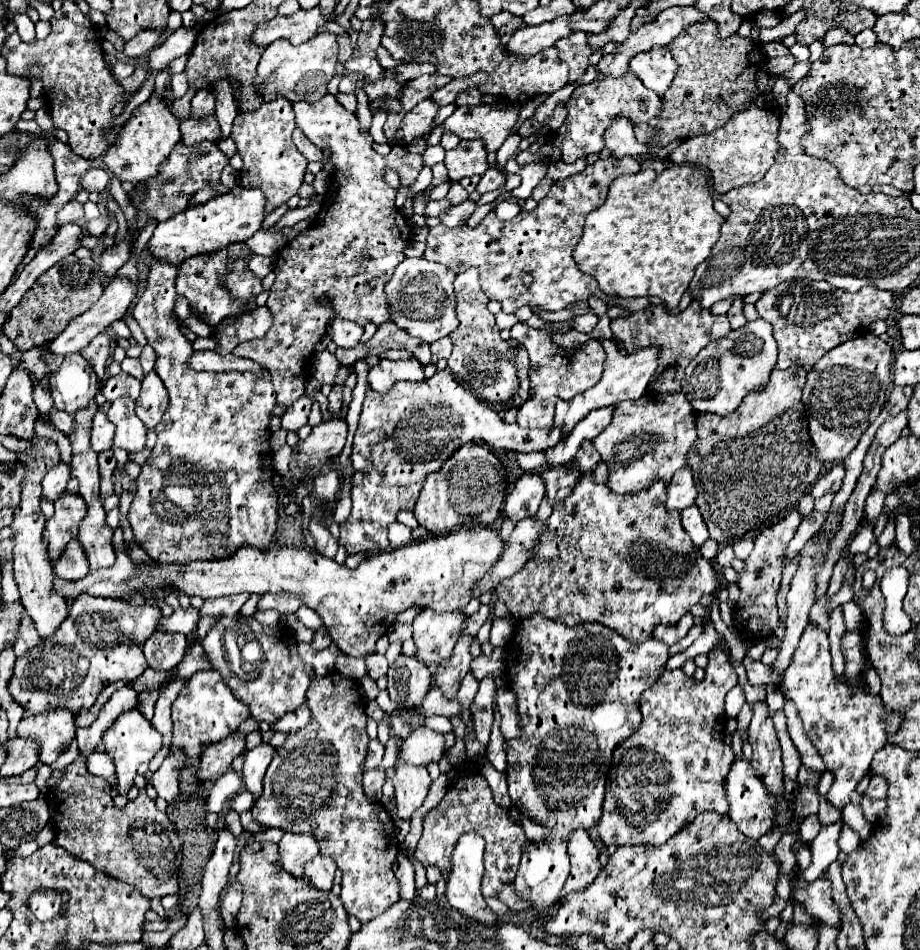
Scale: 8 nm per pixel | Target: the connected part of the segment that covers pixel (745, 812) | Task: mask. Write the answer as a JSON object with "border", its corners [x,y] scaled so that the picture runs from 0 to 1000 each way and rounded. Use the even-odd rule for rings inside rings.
{"border":[[[807,799],[796,805],[791,818],[789,818],[789,841],[793,847],[791,860],[802,868],[804,877],[811,881],[824,884],[828,879],[841,869],[843,841],[835,839],[835,833],[830,831],[830,824],[826,818],[822,818],[815,801]]]}

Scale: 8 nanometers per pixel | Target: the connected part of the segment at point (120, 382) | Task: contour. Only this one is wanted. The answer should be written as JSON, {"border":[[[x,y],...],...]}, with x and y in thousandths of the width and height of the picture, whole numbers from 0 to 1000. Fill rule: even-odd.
{"border":[[[128,393],[126,397],[120,397],[113,407],[111,407],[111,416],[122,424],[124,420],[128,418],[143,418],[143,420],[150,420],[152,416],[152,399],[143,397],[143,395],[137,395],[137,393]]]}

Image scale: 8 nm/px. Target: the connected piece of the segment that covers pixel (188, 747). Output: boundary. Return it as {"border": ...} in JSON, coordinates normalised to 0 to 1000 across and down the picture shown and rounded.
{"border":[[[215,706],[207,713],[207,719],[196,727],[187,741],[186,757],[188,759],[187,791],[200,791],[204,795],[204,809],[198,814],[198,833],[211,835],[215,831],[213,805],[217,797],[217,788],[233,780],[239,780],[254,772],[263,759],[270,757],[270,744],[263,738],[252,734],[248,721],[243,721],[239,708],[235,706]]]}

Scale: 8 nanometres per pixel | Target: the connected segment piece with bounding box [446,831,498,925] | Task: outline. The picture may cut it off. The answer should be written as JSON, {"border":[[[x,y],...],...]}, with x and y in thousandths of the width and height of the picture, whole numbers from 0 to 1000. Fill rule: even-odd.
{"border":[[[517,875],[504,877],[491,896],[491,913],[489,913],[489,921],[485,927],[485,946],[502,963],[509,963],[511,967],[517,967],[526,974],[537,974],[537,972],[541,972],[541,967],[539,967],[537,959],[530,957],[530,953],[524,944],[524,938],[522,938],[522,927],[524,927],[524,919],[526,919],[524,904],[526,904],[526,883]]]}

